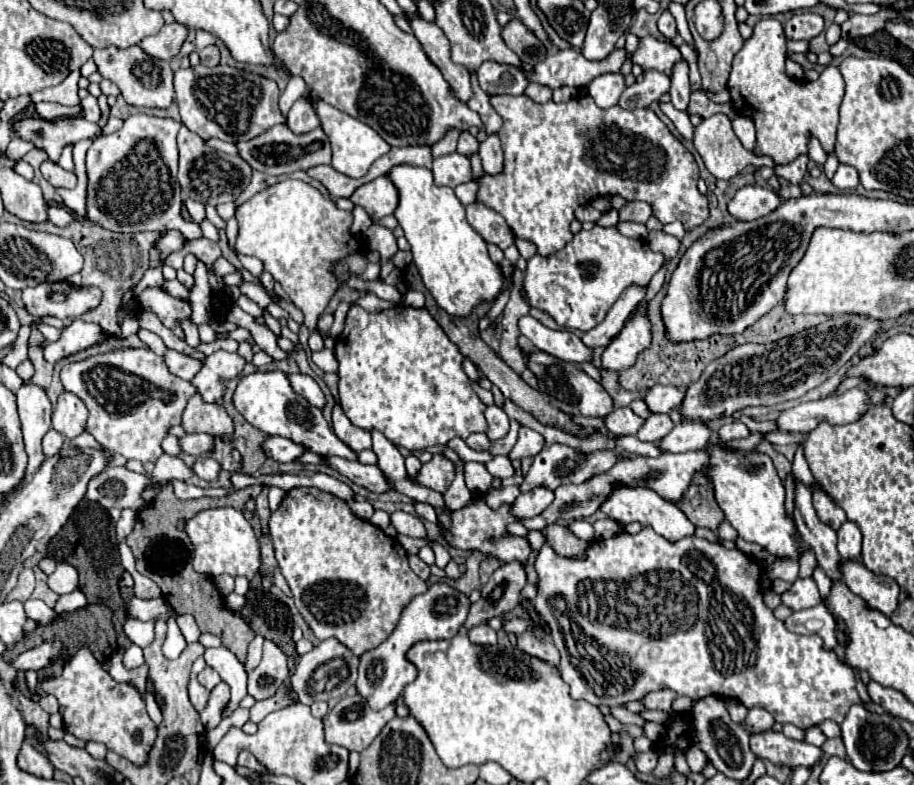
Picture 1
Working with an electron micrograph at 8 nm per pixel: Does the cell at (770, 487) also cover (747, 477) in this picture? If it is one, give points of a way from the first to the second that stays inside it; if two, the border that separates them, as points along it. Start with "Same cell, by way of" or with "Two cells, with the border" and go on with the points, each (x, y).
Same cell, by way of (756, 484)

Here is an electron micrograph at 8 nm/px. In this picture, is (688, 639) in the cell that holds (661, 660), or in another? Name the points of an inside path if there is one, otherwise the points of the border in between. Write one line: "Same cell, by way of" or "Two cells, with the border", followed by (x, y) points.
Same cell, by way of (674, 655)

